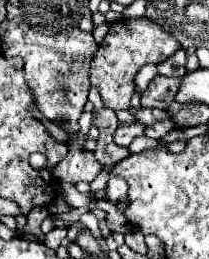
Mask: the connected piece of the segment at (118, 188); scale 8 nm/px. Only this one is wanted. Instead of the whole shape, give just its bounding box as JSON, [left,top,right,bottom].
[107,178,129,202]

